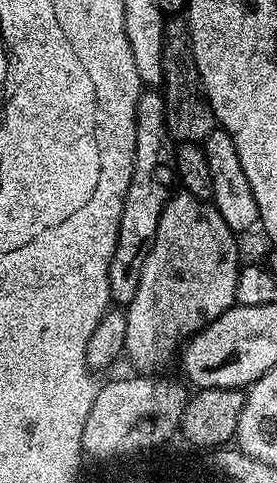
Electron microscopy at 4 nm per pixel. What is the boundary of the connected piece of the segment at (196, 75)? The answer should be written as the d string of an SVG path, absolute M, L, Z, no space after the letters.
M170 16L164 24L164 76L160 87L166 100L166 123L168 132L175 143L205 143L206 137L216 129L212 104L204 92L200 72L196 68L196 56L190 43L190 26L185 17Z

